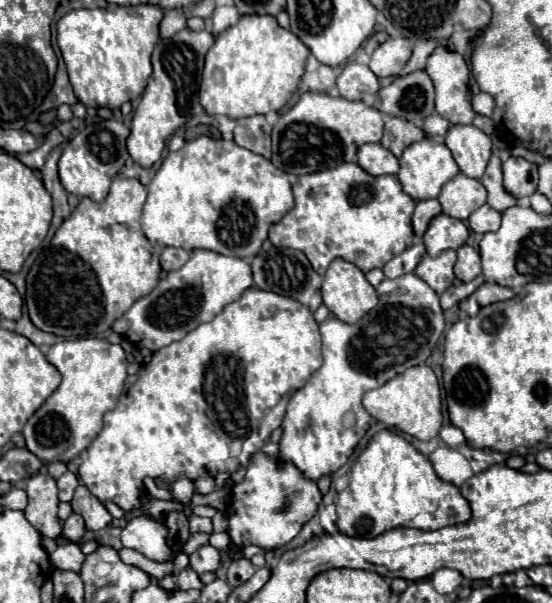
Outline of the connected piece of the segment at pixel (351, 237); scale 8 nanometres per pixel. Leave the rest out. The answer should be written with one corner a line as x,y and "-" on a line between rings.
343,163
335,169
301,175
299,181
293,185
293,195
295,207
277,225
271,225
269,241
273,241
277,249
291,247
303,251
319,275
327,271
329,263
335,257
343,257
345,261
355,263
363,273
367,273
375,267
383,267
391,257
413,245
415,233
411,225
411,215
415,209
415,201
403,191
395,175
373,177
357,163

